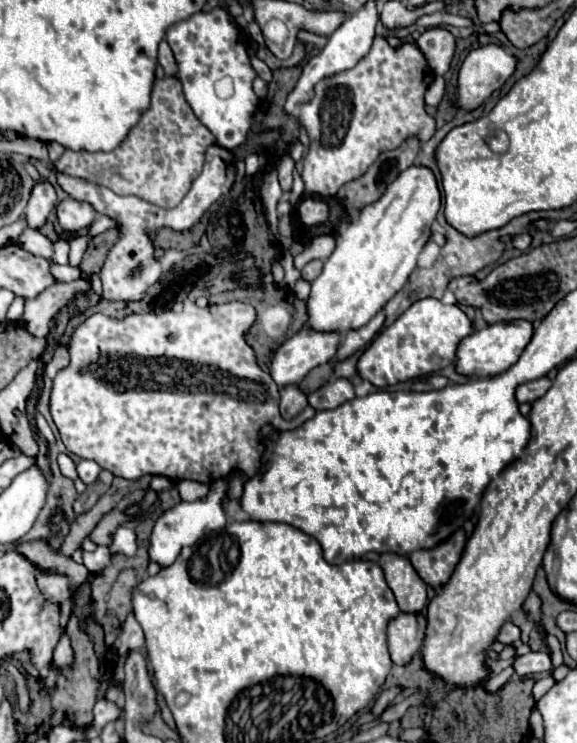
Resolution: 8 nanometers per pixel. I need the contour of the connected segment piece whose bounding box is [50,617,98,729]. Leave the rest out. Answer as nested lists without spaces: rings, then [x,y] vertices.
[[[72,617],[66,627],[66,635],[70,635],[70,643],[74,647],[74,661],[68,673],[60,673],[56,681],[56,691],[52,693],[52,719],[50,725],[70,725],[70,727],[86,727],[92,721],[92,707],[96,703],[98,691],[98,657],[94,653],[92,641],[86,633],[72,629]]]

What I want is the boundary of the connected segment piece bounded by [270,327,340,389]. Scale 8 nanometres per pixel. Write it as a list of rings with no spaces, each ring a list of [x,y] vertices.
[[[302,329],[292,339],[284,341],[270,363],[270,377],[280,385],[298,385],[314,367],[328,363],[338,347],[338,333],[320,333]]]

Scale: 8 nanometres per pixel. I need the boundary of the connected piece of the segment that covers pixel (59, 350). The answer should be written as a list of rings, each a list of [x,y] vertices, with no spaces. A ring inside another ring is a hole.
[[[60,345],[60,347],[56,347],[56,351],[54,351],[54,357],[52,357],[52,361],[50,363],[46,363],[46,375],[48,377],[54,377],[60,369],[64,369],[66,365],[68,365],[68,361],[70,361],[70,355],[68,355],[68,349],[64,347],[64,345]]]

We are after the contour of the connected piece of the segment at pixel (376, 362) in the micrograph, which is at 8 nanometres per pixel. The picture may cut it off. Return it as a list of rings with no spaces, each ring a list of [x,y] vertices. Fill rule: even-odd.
[[[434,297],[420,299],[370,343],[358,361],[358,373],[376,387],[388,387],[400,381],[426,377],[452,365],[458,343],[470,333],[472,323],[458,305],[444,305]]]

